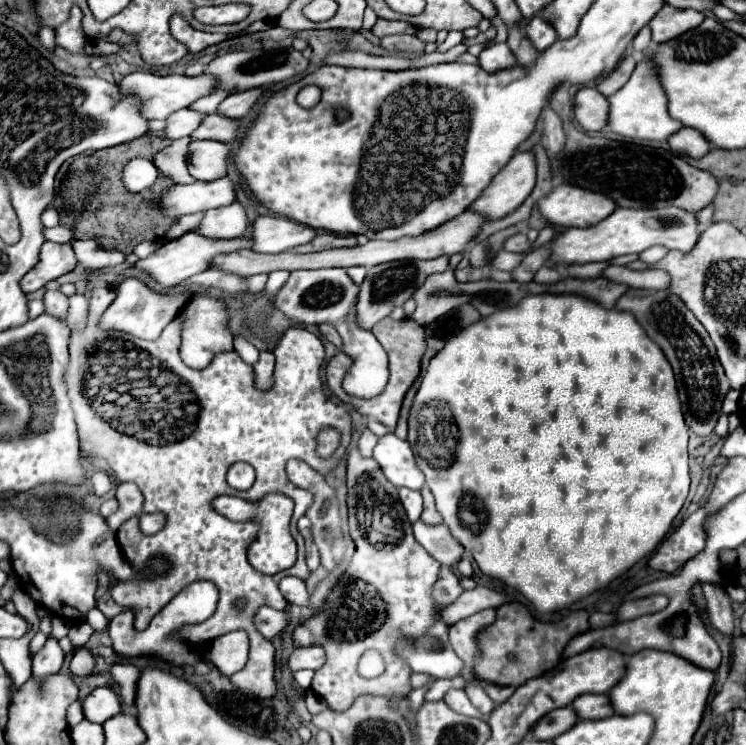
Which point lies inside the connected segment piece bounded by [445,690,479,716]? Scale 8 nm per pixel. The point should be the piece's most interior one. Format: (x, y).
(460, 703)

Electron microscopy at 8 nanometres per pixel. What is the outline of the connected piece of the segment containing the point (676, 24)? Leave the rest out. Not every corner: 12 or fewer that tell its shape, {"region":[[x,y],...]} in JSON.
{"region":[[663,6],[651,42],[665,44],[705,20],[703,12]]}

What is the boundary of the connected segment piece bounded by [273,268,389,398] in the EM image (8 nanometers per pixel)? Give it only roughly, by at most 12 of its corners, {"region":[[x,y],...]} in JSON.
{"region":[[345,268],[297,270],[273,306],[299,324],[331,324],[353,358],[343,388],[373,398],[387,354],[357,326],[359,286]]}

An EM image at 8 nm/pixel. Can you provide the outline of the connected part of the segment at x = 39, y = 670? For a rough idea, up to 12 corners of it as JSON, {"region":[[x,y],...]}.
{"region":[[49,638],[33,658],[33,676],[41,684],[45,676],[63,666],[63,650]]}

